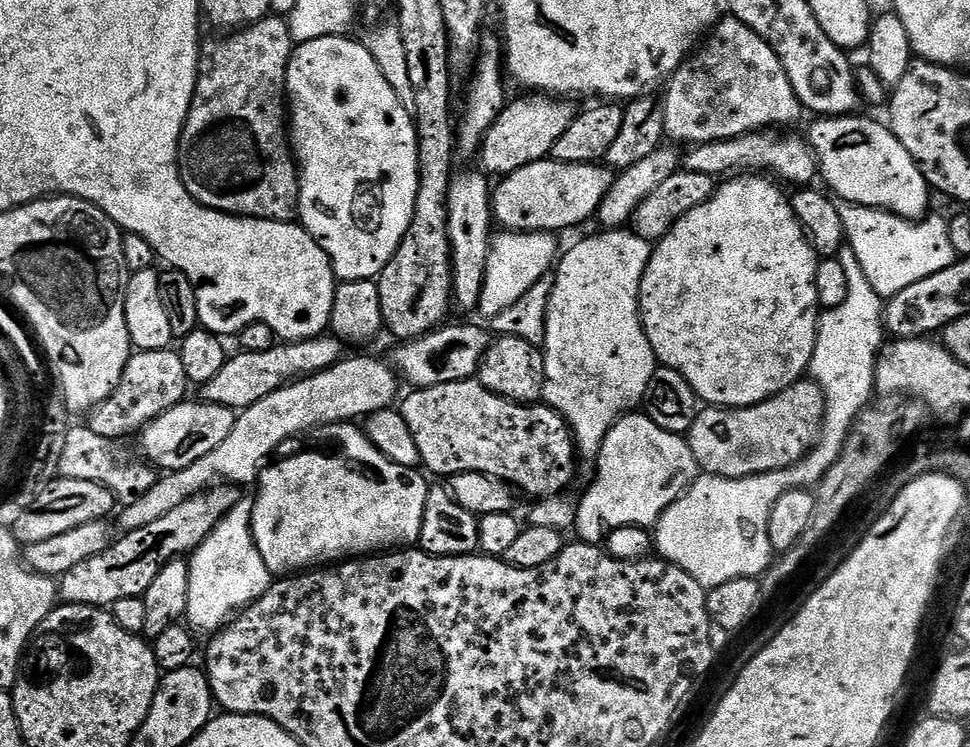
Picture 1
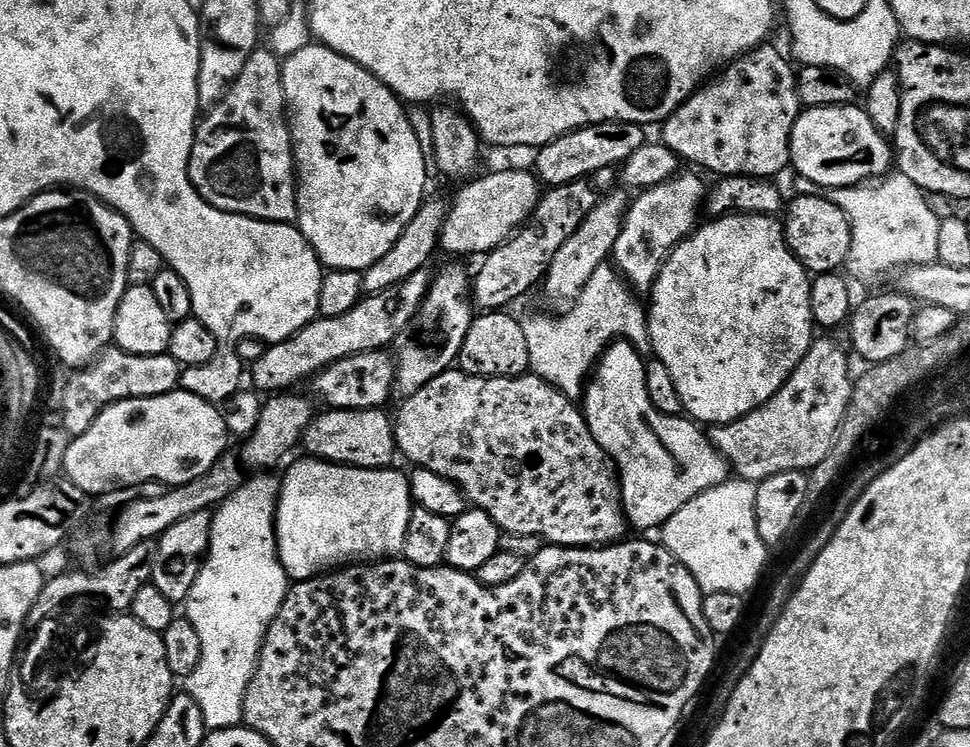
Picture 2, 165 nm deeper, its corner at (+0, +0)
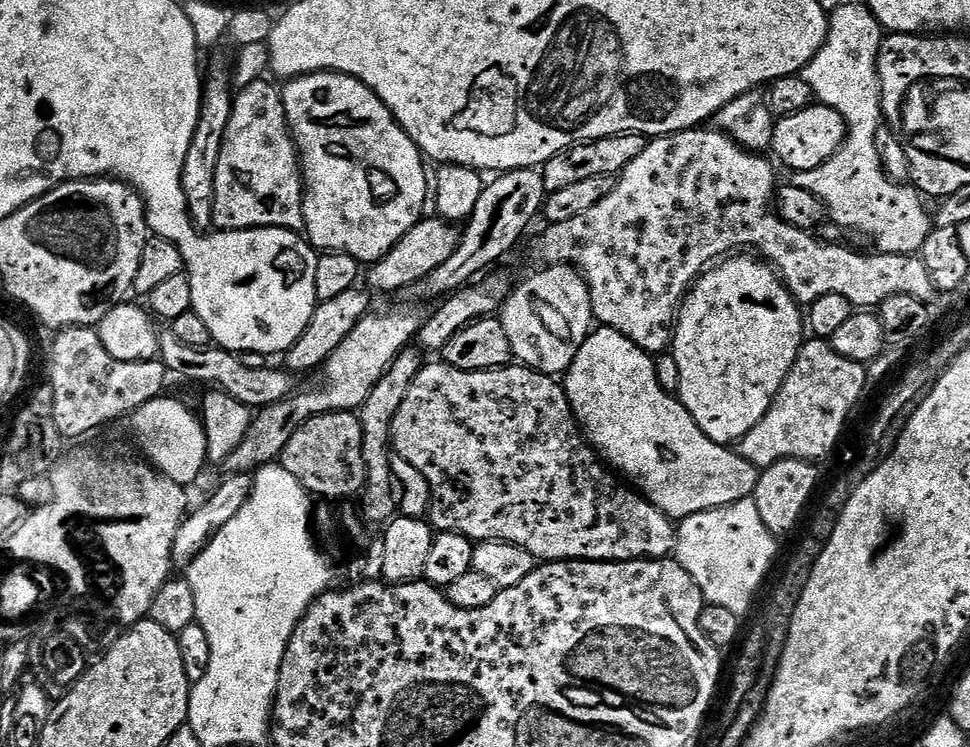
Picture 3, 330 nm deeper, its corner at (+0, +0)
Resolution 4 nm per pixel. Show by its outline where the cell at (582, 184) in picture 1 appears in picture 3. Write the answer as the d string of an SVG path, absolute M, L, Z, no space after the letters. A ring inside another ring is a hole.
M424 218L420 223L412 227L394 247L375 264L371 265L366 272L366 284L373 293L376 292L400 292L411 289L422 278L426 278L454 250L460 245L462 232L455 223L439 218Z

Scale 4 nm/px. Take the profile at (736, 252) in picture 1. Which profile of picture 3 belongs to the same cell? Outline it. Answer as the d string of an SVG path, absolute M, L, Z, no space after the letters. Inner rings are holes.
M736 254L731 258L721 259L719 263L709 267L694 281L692 287L688 289L688 293L684 295L684 302L680 305L680 314L676 318L676 330L672 333L670 351L674 362L678 362L678 378L680 379L678 399L680 403L686 406L686 410L692 415L694 422L698 422L698 426L711 440L725 446L735 445L743 436L750 434L750 430L754 430L754 426L758 426L758 422L762 422L766 410L770 410L778 390L786 382L786 378L798 358L800 346L805 339L805 313L802 311L801 305L797 304L796 299L792 297L792 291L784 285L777 269L752 254Z

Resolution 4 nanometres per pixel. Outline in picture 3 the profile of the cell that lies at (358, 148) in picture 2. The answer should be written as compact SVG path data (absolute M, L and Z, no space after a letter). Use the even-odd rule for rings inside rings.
M312 72L283 85L284 113L296 141L304 182L306 236L316 250L350 254L361 265L371 266L420 223L426 199L425 157L404 133L391 110L361 80L340 72Z

